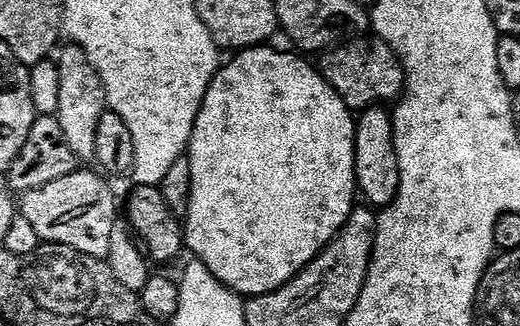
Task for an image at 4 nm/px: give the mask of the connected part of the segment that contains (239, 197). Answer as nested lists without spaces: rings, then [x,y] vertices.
[[[272,45],[255,46],[251,50],[243,50],[232,55],[229,63],[222,65],[217,75],[207,88],[207,96],[203,96],[203,104],[199,108],[199,116],[193,125],[187,157],[191,164],[191,200],[189,212],[184,215],[183,229],[185,244],[196,261],[207,264],[209,271],[216,276],[229,290],[246,299],[257,298],[260,294],[270,294],[283,288],[297,274],[301,273],[307,264],[311,264],[328,246],[329,242],[347,224],[351,212],[355,209],[355,201],[359,191],[357,188],[357,173],[355,172],[355,136],[357,123],[354,111],[327,84],[320,69],[308,62],[308,57],[300,53],[288,54],[285,50],[272,50]]]

